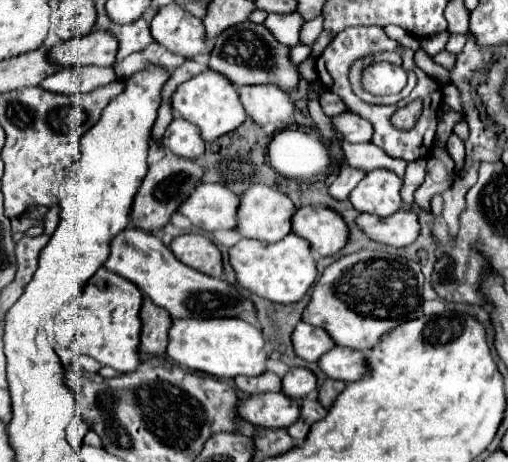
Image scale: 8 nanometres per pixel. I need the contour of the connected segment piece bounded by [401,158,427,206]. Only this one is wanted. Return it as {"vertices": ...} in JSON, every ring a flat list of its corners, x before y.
{"vertices":[[419,158,417,161,409,163,405,170,401,196,406,206,413,203,415,190,424,182,426,175,426,158]]}

